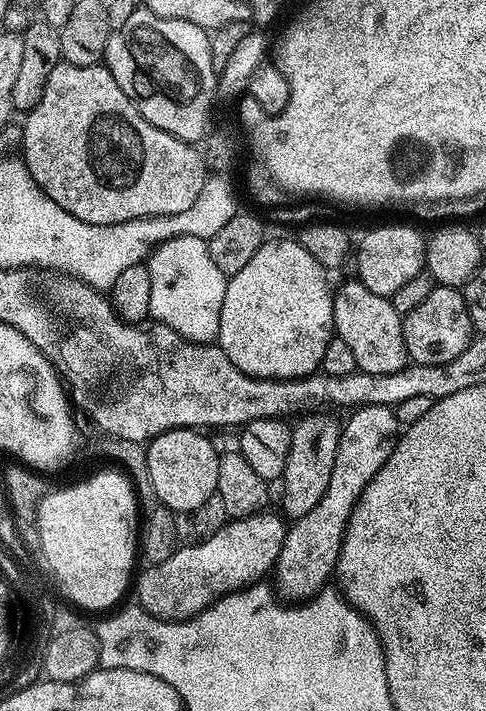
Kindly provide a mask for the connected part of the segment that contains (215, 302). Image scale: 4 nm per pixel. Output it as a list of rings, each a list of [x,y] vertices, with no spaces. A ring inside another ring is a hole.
[[[179,236],[164,240],[152,249],[147,261],[150,274],[150,312],[153,321],[170,326],[182,338],[193,340],[199,344],[215,341],[220,334],[222,318],[222,298],[226,298],[228,277],[218,270],[218,262],[208,249],[208,241],[193,236]]]

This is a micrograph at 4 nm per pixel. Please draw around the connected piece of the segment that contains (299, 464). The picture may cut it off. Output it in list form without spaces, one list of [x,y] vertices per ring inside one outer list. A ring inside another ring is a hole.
[[[328,412],[309,413],[293,425],[290,454],[281,476],[282,485],[284,484],[282,510],[287,519],[295,520],[308,514],[321,501],[330,484],[342,429],[339,419],[330,415],[332,414]]]

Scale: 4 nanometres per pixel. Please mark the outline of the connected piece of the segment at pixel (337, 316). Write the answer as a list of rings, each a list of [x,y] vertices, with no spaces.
[[[351,278],[332,294],[332,323],[335,335],[350,345],[357,369],[366,374],[394,374],[409,367],[410,361],[406,342],[402,338],[404,321],[394,310],[391,299],[366,290],[359,279]]]

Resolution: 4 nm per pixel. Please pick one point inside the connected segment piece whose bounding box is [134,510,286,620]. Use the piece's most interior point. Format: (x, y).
(240, 553)

